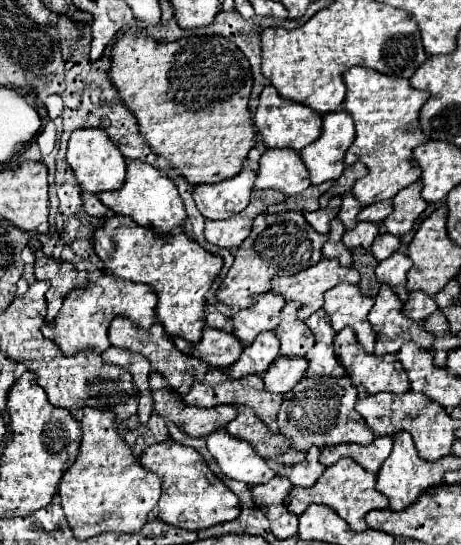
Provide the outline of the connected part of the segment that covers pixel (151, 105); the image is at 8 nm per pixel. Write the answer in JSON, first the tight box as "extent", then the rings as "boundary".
{"extent":[108,27,256,183],"boundary":[[[132,27],[112,47],[108,79],[136,117],[152,153],[164,157],[188,183],[220,183],[242,171],[256,129],[248,111],[250,63],[234,43],[206,35],[160,45]]]}

